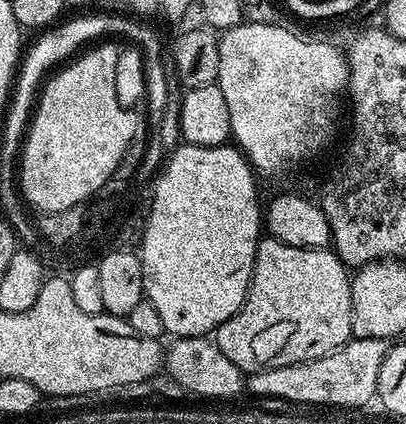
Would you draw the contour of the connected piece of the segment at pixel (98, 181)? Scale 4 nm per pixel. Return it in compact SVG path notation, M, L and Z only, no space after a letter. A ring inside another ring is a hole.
M118 45L99 46L88 54L80 53L74 61L46 79L29 123L35 129L35 134L31 134L27 145L26 201L31 206L35 205L36 211L59 210L59 206L79 202L83 194L95 194L113 178L121 156L125 156L125 142L131 140L133 123L122 112L117 112L115 107L113 74L119 49Z

